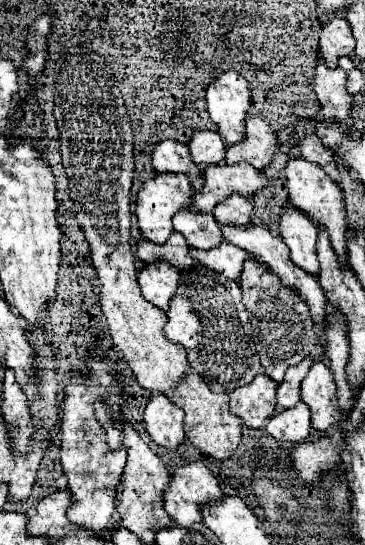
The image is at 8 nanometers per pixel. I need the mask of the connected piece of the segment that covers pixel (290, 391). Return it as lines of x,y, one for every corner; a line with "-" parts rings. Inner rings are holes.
306,356
300,364
290,366
286,370
286,376
282,384
278,384
278,390
276,390
278,408
284,408
284,410
294,408
300,402
300,382
304,380
310,366
312,366
312,356

